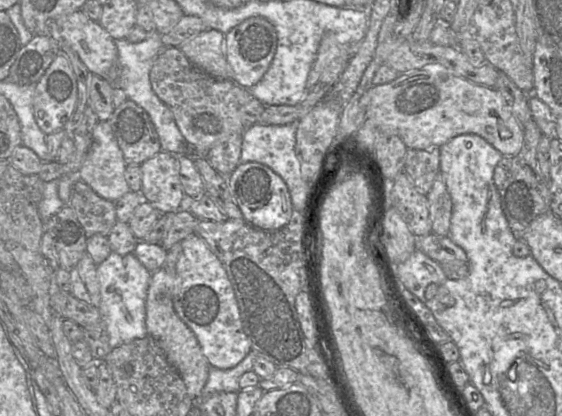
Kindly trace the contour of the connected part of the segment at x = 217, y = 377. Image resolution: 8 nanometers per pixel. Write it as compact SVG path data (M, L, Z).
M251 351L238 365L231 369L222 370L211 367L200 399L205 400L207 397L221 392L238 393L241 390L239 379L245 372L252 371L253 362L256 357L256 352Z

